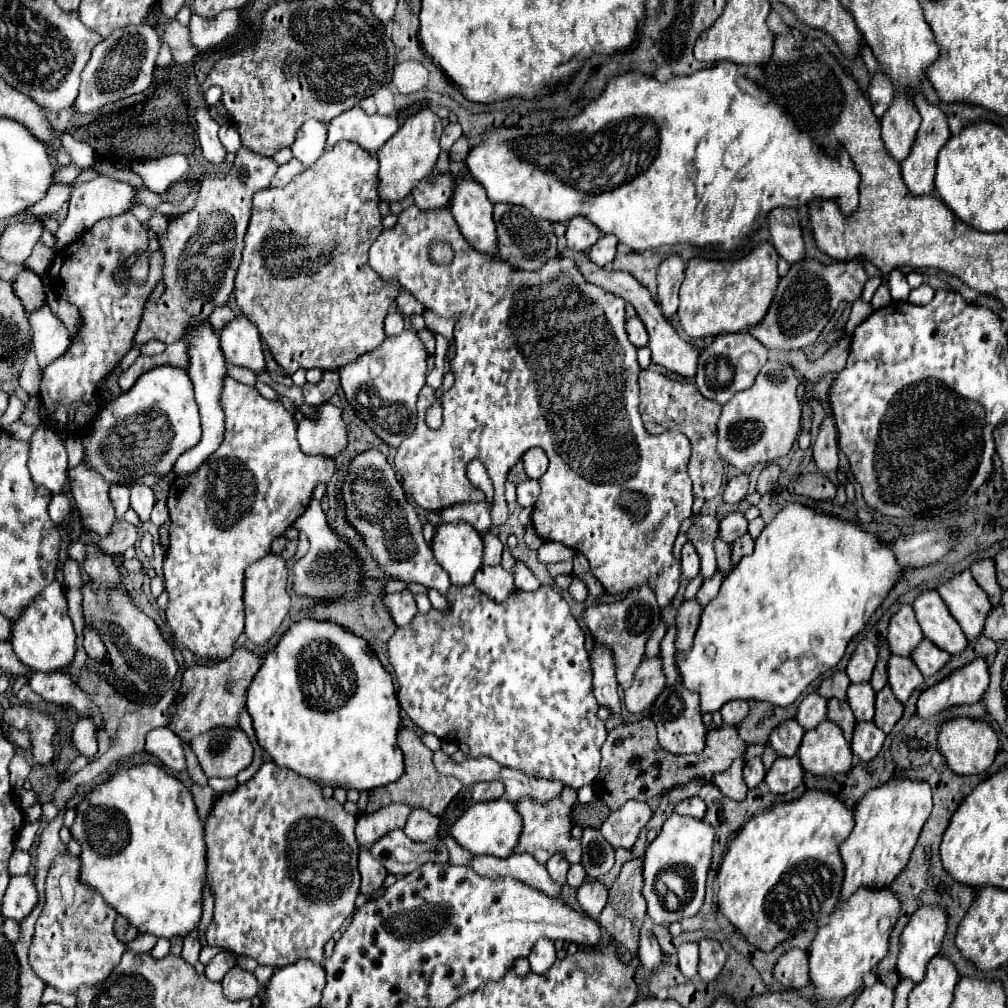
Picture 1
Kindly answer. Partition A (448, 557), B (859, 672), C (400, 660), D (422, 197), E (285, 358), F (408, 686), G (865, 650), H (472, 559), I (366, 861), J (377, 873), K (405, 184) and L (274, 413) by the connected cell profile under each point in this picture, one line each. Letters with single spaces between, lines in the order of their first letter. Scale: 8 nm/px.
A H
B G
C F
D
E
I J
K
L

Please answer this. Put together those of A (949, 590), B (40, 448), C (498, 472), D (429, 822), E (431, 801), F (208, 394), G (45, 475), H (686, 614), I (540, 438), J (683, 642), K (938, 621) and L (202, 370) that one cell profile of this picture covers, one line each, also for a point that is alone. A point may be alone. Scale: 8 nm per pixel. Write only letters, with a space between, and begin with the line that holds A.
A
B G
C I
D
E
F L
H J
K

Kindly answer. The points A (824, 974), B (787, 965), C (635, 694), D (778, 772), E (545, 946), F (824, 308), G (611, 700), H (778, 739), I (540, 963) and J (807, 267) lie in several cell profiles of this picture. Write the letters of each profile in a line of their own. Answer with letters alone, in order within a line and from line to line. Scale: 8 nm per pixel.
A
B
C
D
E I
F J
G
H

